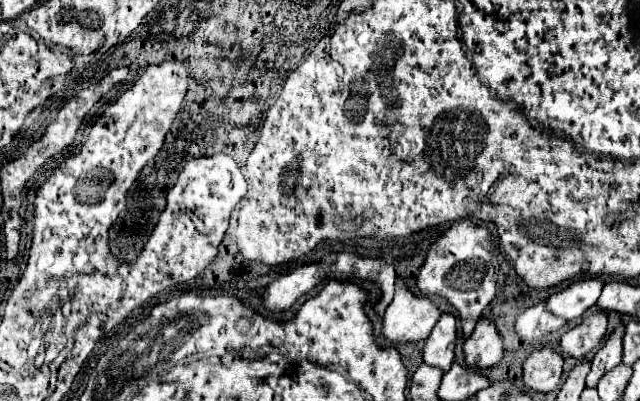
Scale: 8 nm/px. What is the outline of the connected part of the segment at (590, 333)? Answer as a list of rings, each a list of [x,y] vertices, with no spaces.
[[[601,310],[593,312],[587,318],[583,318],[581,324],[573,326],[561,336],[561,350],[575,358],[583,358],[599,346],[605,332],[607,332],[607,314]]]

